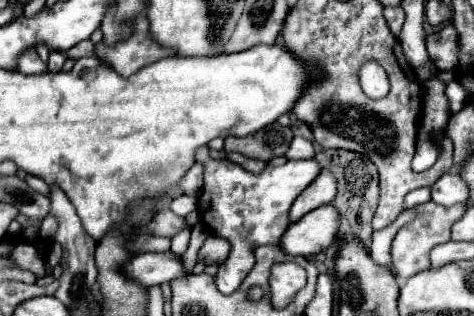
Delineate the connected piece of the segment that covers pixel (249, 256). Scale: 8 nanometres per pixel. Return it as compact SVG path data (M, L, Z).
M207 147L199 149L197 159L205 165L205 185L199 197L201 221L213 235L221 235L231 245L229 257L215 275L215 285L223 295L231 295L255 265L253 251L261 245L277 245L289 227L289 209L295 197L319 175L321 165L315 159L287 161L277 167L267 163L261 173L251 173L227 159L211 159Z

